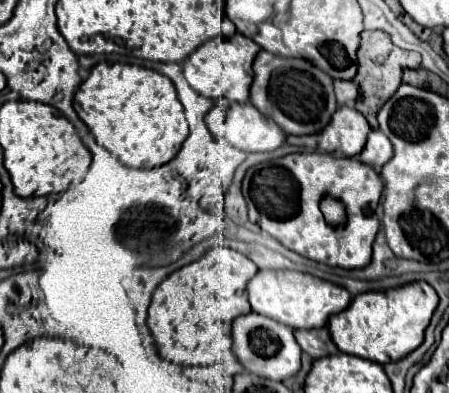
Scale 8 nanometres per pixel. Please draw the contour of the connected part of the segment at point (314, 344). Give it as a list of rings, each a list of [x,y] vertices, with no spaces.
[[[321,327],[321,329],[301,329],[301,331],[295,331],[295,339],[301,345],[301,349],[307,355],[311,355],[313,359],[339,353],[337,345],[331,341],[331,335],[329,335],[329,331],[325,327]]]

